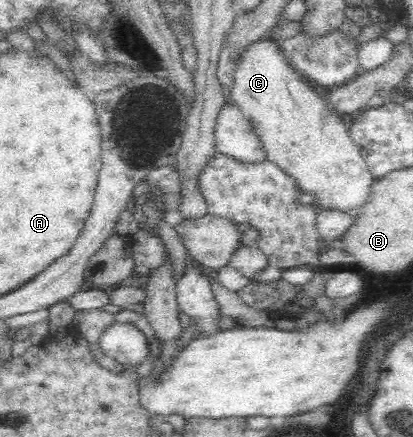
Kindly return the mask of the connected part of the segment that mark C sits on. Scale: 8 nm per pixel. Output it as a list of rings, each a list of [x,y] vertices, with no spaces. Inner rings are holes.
[[[266,37],[251,45],[244,53],[235,71],[230,93],[230,102],[239,108],[261,139],[267,159],[292,178],[300,191],[312,195],[311,205],[322,212],[340,212],[356,219],[359,211],[369,202],[371,187],[376,178],[371,174],[367,159],[362,157],[360,150],[350,139],[346,125],[339,115],[324,104],[324,95],[319,95],[297,77],[274,39]]]

